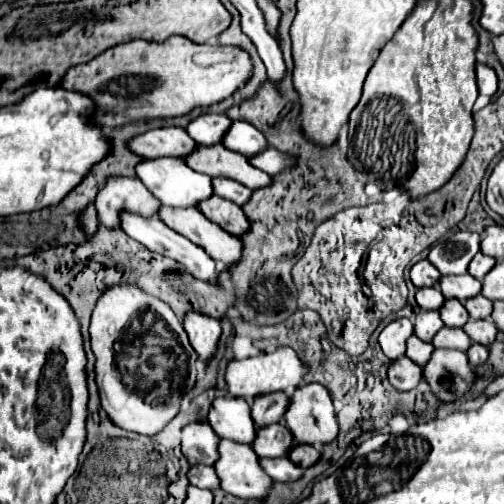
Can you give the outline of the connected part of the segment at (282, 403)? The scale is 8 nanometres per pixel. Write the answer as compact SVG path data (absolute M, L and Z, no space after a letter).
M284 391L256 395L250 405L254 425L266 427L268 423L280 423L286 405L288 405L288 395Z

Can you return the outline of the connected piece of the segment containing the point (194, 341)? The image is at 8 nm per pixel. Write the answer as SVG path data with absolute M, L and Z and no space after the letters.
M188 311L184 317L184 329L190 337L190 345L198 353L200 361L208 363L216 351L216 343L220 337L220 321L208 317L200 311Z

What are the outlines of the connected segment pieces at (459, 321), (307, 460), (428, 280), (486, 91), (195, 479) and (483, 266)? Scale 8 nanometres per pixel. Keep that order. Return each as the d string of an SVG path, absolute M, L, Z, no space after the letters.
M446 299L444 307L440 307L440 315L448 327L462 327L468 321L468 311L458 299Z
M294 443L294 445L290 447L290 451L288 451L288 459L290 459L294 465L302 467L302 469L314 465L318 457L320 457L320 453L318 453L312 445L304 445L304 443Z
M426 259L418 261L410 269L410 275L412 275L412 283L416 287L434 287L438 283L438 279L440 279L440 273L436 271L436 267L432 263L428 263Z
M476 61L476 83L478 83L478 93L480 95L492 97L496 93L496 83L498 83L494 69Z
M206 465L190 467L188 469L188 481L190 481L190 485L200 487L200 489L220 489L214 469L206 467Z
M476 253L476 259L472 259L472 263L468 267L468 273L482 281L486 277L486 273L494 267L494 263L496 263L496 259L492 259L488 255L482 255L482 253Z

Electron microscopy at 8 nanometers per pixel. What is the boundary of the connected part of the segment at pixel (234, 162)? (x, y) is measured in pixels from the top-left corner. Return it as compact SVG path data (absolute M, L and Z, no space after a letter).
M220 143L198 145L190 155L184 157L186 165L208 177L228 177L250 189L266 187L272 177L264 171L256 171L248 159L236 151L228 151Z

